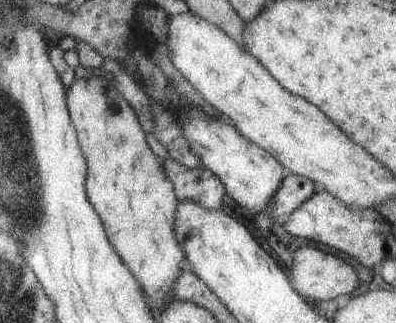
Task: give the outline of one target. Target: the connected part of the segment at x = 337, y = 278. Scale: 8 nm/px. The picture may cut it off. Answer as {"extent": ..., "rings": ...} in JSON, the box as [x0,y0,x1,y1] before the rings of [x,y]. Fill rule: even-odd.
{"extent":[290,247,361,303],"rings":[[[302,247],[299,251],[293,253],[293,263],[290,268],[290,279],[293,287],[303,295],[306,299],[312,299],[315,303],[325,301],[327,299],[335,299],[339,295],[354,295],[361,287],[359,281],[359,273],[349,264],[349,261],[333,255],[333,253],[325,253],[315,247]]]}

